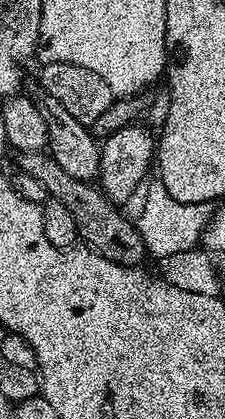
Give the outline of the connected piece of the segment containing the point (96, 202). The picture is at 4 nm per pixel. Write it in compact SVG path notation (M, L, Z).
M51 152L22 153L19 154L18 160L20 160L19 172L38 179L38 183L42 183L42 187L46 187L51 200L61 201L70 210L70 216L73 217L74 224L78 226L80 232L79 240L85 246L95 249L103 257L110 259L110 263L133 267L141 264L140 260L146 257L142 235L129 218L127 221L116 210L119 208L109 201L108 196L100 188L87 181L74 179L74 175L62 171L62 167L58 167L58 163L52 158Z

